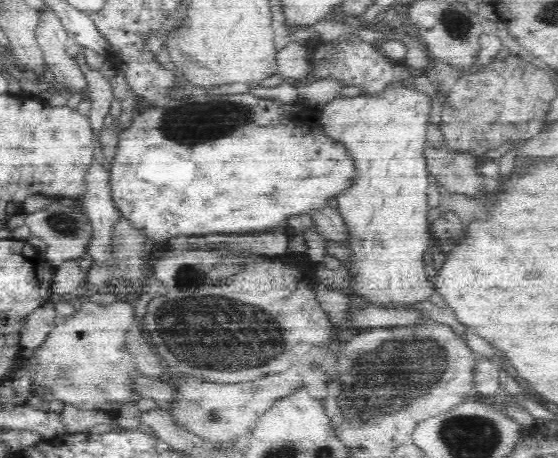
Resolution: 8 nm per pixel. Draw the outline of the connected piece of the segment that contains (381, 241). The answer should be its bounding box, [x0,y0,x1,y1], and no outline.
[320,87,434,309]

